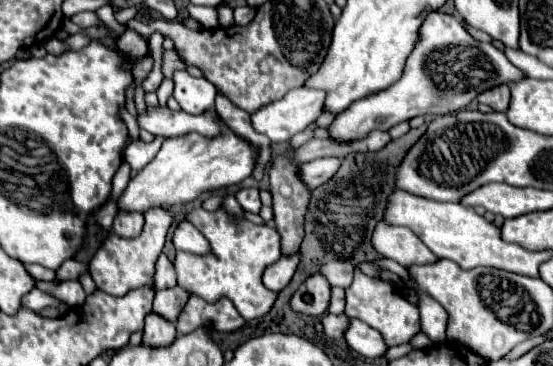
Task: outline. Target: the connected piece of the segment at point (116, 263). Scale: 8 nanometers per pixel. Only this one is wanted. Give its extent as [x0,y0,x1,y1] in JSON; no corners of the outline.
[89,206,175,296]

